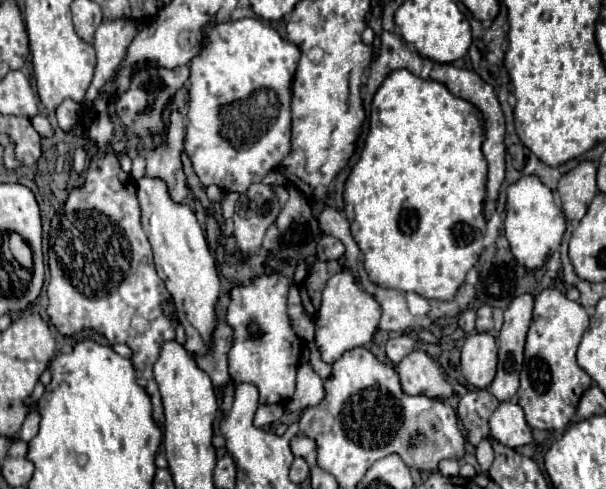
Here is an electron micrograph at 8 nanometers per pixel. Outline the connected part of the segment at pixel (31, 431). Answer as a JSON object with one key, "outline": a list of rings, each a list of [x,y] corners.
{"outline":[[[31,410],[27,416],[16,438],[29,442],[38,433],[41,416],[37,410]]]}

